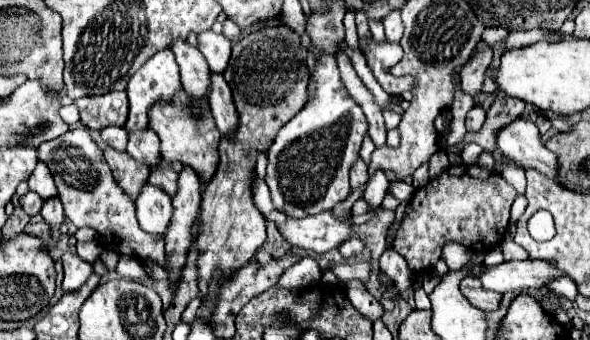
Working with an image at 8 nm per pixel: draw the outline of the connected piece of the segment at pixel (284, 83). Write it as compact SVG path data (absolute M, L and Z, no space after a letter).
M276 26L260 28L232 46L224 78L232 90L238 128L236 132L222 136L218 146L220 162L216 174L208 180L202 198L202 224L198 236L198 248L202 252L198 260L200 294L206 292L216 268L228 278L232 270L248 264L256 250L266 242L266 218L258 212L252 196L256 158L260 152L268 152L282 124L288 124L306 104L306 86L310 78L306 68L306 48L302 48L300 36L286 26L280 30L276 30Z

